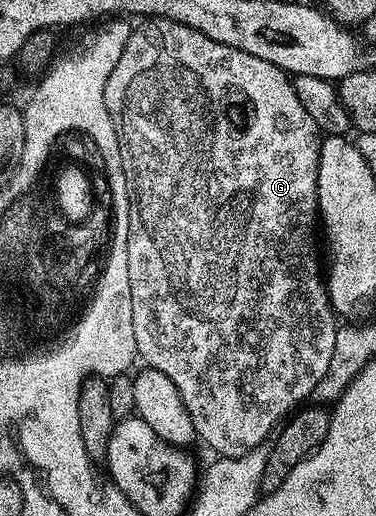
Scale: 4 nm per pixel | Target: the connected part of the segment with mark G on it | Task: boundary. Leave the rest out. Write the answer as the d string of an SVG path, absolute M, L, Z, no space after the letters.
M146 18L139 24L142 25L131 31L128 46L124 46L124 54L120 56L120 62L116 64L116 70L112 70L112 75L108 78L108 86L105 87L104 92L104 102L108 106L110 117L114 119L114 125L116 126L116 134L120 142L120 158L124 162L124 174L128 178L128 190L130 191L130 207L128 209L130 217L125 217L124 220L124 223L128 226L128 242L124 247L128 250L128 286L132 289L132 330L136 333L136 346L138 347L141 363L147 368L155 368L166 374L180 392L180 396L188 408L188 414L191 415L197 439L201 442L203 440L218 456L243 456L248 454L248 450L265 445L271 439L275 429L299 405L311 399L313 388L328 371L329 362L332 360L336 345L336 334L340 324L336 319L335 310L330 304L330 296L326 293L323 265L322 268L318 265L320 236L316 229L320 224L318 218L318 159L320 158L320 146L322 145L320 129L318 123L312 118L312 114L308 114L308 110L304 110L300 98L296 98L296 90L291 77L287 73L281 72L276 66L272 66L272 62L264 62L264 58L252 58L252 54L248 54L244 50L236 50L232 46L212 42L212 38L200 34L200 30L192 30L180 22Z

